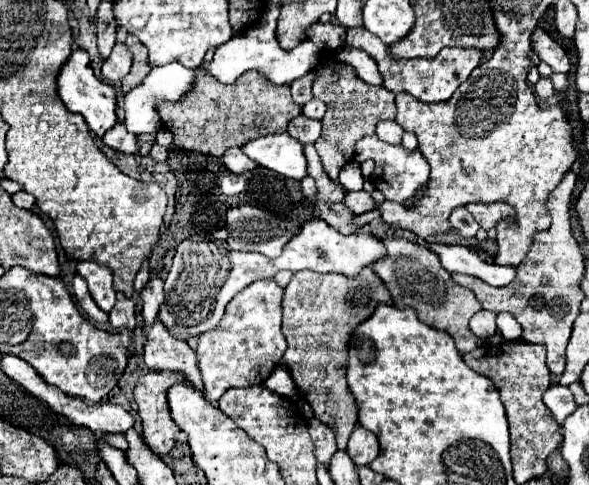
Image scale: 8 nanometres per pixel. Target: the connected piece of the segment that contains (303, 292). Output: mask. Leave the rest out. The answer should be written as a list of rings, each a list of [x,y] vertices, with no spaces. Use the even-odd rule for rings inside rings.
[[[362,268],[354,278],[336,272],[296,272],[284,290],[282,330],[288,340],[284,360],[290,362],[294,384],[310,402],[314,416],[334,430],[340,450],[346,450],[348,438],[358,424],[358,406],[346,384],[346,348],[356,326],[370,318],[380,302],[390,304],[392,298],[372,268]]]

